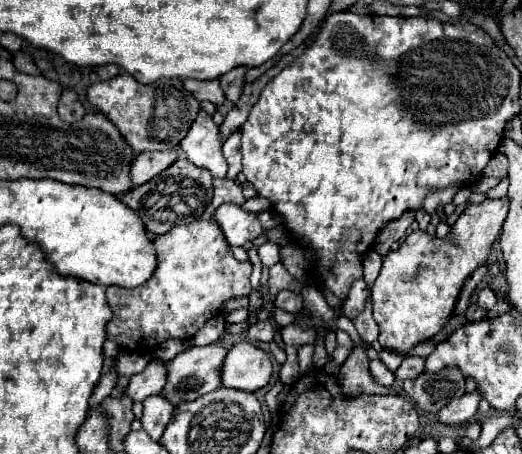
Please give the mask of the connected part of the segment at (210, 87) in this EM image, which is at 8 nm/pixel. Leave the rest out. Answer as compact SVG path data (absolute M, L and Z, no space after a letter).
M184 80L184 88L192 94L196 94L196 98L202 100L210 100L212 104L220 106L224 104L224 92L220 88L218 80Z

